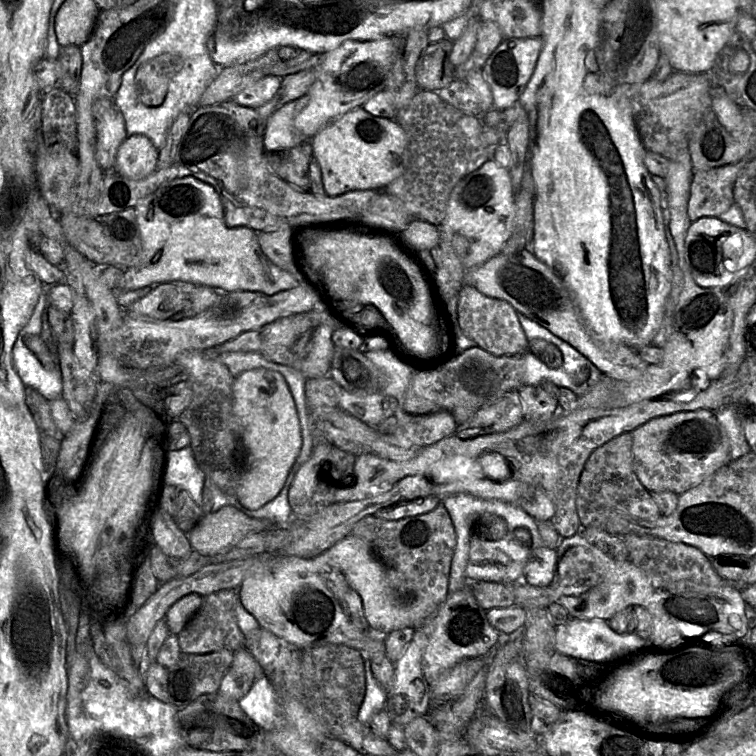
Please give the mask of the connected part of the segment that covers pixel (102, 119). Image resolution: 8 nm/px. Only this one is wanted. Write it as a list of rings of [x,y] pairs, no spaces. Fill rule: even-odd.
[[[101,106],[97,120],[95,159],[102,170],[113,171],[117,151],[127,137],[124,117],[114,106]]]

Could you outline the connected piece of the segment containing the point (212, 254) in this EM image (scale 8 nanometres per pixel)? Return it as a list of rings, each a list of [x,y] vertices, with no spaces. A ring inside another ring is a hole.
[[[194,176],[161,185],[134,209],[141,238],[140,258],[136,265],[124,271],[117,289],[112,289],[115,294],[162,282],[185,281],[226,292],[248,291],[272,296],[302,283],[298,274],[293,275],[266,258],[256,231],[227,226],[218,191]]]

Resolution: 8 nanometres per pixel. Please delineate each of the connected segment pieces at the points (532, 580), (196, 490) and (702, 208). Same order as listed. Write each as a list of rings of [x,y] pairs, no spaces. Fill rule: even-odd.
[[[536,548],[526,562],[522,581],[536,587],[549,586],[555,579],[557,564],[556,548]]]
[[[189,446],[182,450],[167,452],[165,486],[186,490],[201,508],[204,480],[205,474],[197,465]]]
[[[745,159],[735,164],[694,172],[687,206],[687,215],[691,222],[702,217],[718,217],[735,203],[734,176],[736,171],[744,165]]]

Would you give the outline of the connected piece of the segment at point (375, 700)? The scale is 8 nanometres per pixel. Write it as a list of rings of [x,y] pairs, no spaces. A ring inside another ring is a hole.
[[[363,654],[365,670],[365,695],[358,713],[360,723],[369,726],[373,716],[384,710],[387,699],[386,690],[374,676],[371,661],[367,654]]]

